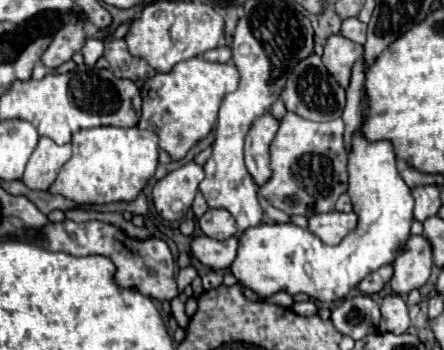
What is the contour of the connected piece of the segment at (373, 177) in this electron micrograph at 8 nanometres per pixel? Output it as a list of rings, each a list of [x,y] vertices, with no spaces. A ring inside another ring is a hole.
[[[358,128],[350,144],[348,174],[348,194],[358,216],[358,226],[336,246],[328,246],[306,228],[292,224],[260,224],[244,230],[238,236],[240,250],[230,266],[230,272],[244,288],[254,290],[260,298],[268,298],[280,290],[292,296],[306,292],[312,300],[330,304],[346,298],[372,270],[392,264],[406,250],[414,222],[414,198],[396,168],[392,142],[370,142]]]

